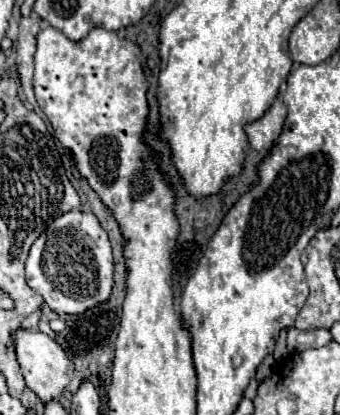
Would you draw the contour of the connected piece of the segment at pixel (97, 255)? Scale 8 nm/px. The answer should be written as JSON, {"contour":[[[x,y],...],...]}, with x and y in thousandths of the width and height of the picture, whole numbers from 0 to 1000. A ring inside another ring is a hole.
{"contour":[[[209,506],[156,530],[97,583],[79,636],[79,684],[115,704],[150,747],[174,757],[238,757],[309,728],[332,694],[326,588],[274,516]]]}

